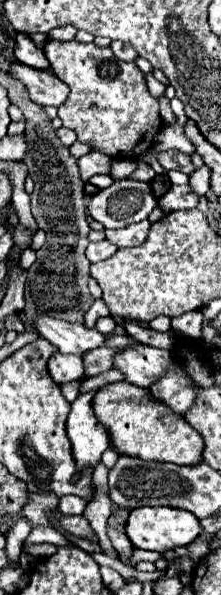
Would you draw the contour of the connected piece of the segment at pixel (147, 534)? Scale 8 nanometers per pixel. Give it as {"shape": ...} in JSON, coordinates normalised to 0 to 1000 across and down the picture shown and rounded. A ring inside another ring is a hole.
{"shape":[[[638,852],[602,855],[575,872],[575,899],[620,923],[674,926],[738,926],[738,923],[801,923],[819,916],[855,916],[910,899],[919,886],[900,872],[828,855],[792,852]]]}

